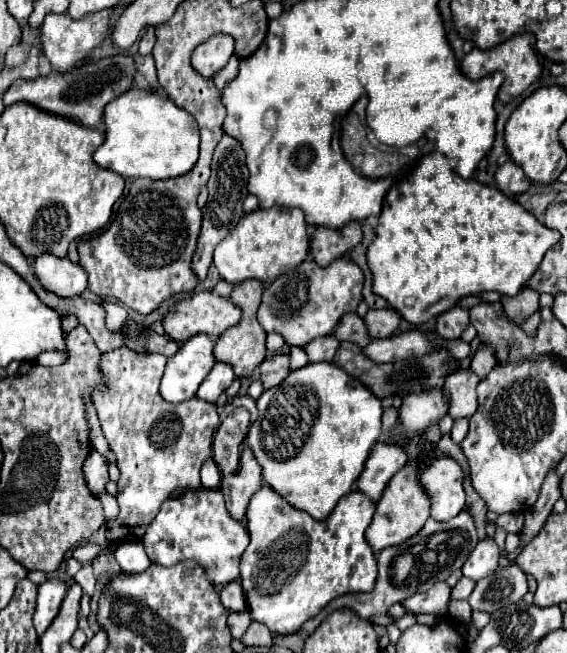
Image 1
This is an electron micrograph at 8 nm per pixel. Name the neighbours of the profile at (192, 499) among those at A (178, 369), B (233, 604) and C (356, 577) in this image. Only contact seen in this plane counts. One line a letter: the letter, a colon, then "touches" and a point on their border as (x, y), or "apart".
A: apart
B: touches (228, 582)
C: touches (244, 550)

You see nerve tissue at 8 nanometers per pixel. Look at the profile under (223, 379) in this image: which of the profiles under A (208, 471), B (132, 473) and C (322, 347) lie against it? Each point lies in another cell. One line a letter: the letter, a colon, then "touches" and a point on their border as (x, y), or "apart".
A: apart
B: touches (205, 400)
C: apart

